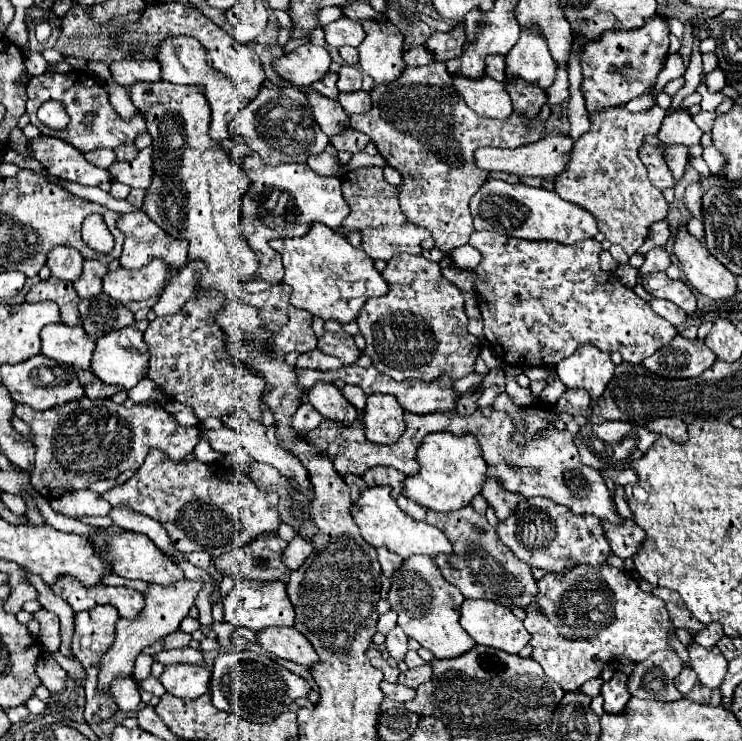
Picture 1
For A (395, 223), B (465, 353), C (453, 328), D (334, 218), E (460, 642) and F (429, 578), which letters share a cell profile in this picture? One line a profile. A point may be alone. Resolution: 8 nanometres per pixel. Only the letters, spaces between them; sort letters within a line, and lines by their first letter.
A
B C
D
E F

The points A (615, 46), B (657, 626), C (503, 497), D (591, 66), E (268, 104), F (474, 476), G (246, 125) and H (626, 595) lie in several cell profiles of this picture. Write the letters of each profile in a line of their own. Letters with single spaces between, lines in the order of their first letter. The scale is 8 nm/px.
A D
B H
C
E G
F

